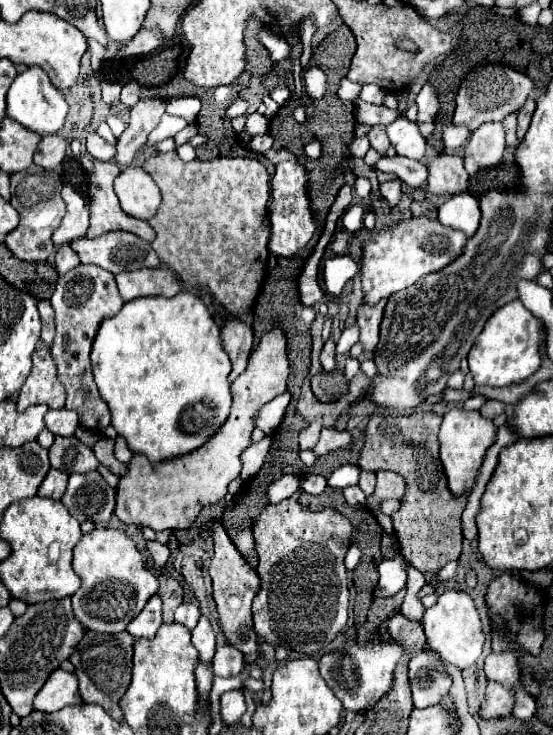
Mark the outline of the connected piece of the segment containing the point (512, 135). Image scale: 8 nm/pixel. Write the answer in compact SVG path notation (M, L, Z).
M512 113L512 115L508 115L504 121L502 121L502 125L504 125L504 129L506 129L506 143L508 143L508 147L516 147L518 145L518 139L516 139L516 117L518 117L518 113Z

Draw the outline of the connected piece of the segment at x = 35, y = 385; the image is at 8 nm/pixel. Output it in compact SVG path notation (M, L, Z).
M40 345L32 353L32 371L20 387L16 407L24 411L28 405L44 403L50 409L64 407L64 387L58 381L56 365L46 345Z

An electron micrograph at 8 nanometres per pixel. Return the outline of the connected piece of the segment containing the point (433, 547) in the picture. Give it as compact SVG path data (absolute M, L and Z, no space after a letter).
M414 413L406 417L372 417L366 427L364 447L358 457L358 465L368 471L388 469L404 477L406 491L400 499L400 509L390 517L394 535L400 545L400 553L422 573L438 573L448 561L456 561L462 551L462 531L460 531L460 517L466 507L466 497L452 497L448 493L444 469L438 459L438 427L442 417L436 413Z

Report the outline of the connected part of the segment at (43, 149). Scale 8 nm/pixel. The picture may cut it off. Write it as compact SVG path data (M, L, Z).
M60 133L42 135L38 149L34 153L34 163L44 169L60 167L66 157L66 145L68 145L68 141Z

